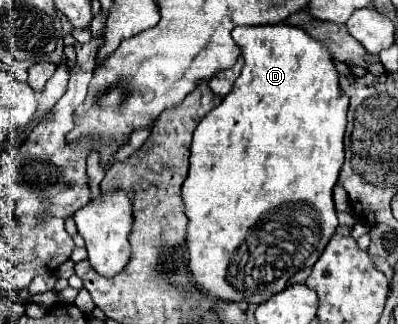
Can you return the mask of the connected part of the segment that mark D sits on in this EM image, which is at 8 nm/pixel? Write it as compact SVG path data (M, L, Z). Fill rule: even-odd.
M256 25L256 27L236 27L232 31L232 37L236 45L242 51L244 57L244 69L240 77L236 79L232 91L224 97L224 101L212 109L196 127L192 149L190 149L190 173L182 185L182 197L186 201L186 215L190 219L188 223L188 235L186 235L186 249L188 249L188 269L194 275L196 283L202 285L208 293L214 297L222 297L226 301L238 301L238 303L252 303L260 305L272 295L280 293L288 279L296 275L302 269L312 267L322 251L326 249L328 241L332 239L338 217L336 207L332 199L332 189L338 183L338 175L344 165L344 135L348 125L348 97L344 97L340 89L340 73L336 69L334 57L328 51L322 41L316 41L310 37L304 29L292 27L292 25Z

